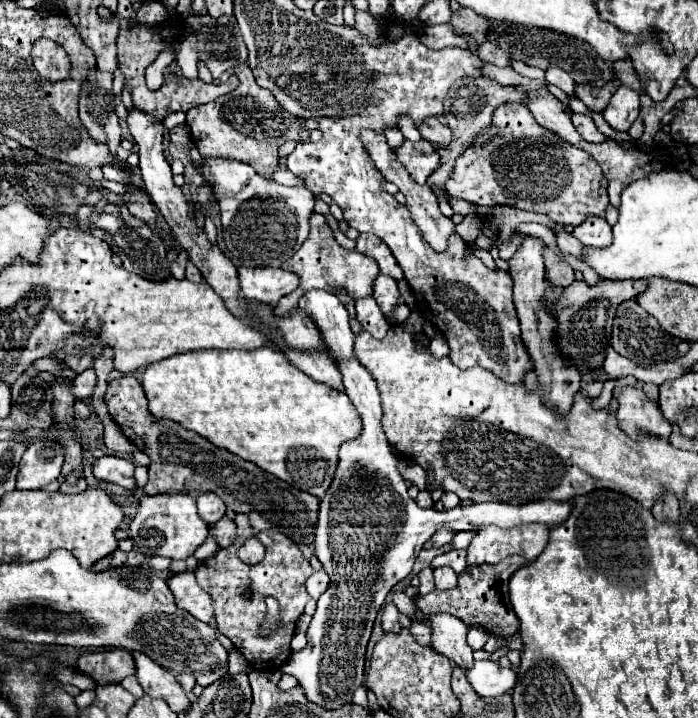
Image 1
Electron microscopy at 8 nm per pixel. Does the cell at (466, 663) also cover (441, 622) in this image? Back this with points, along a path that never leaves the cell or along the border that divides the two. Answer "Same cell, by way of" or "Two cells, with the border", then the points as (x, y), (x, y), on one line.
Same cell, by way of (461, 642)

